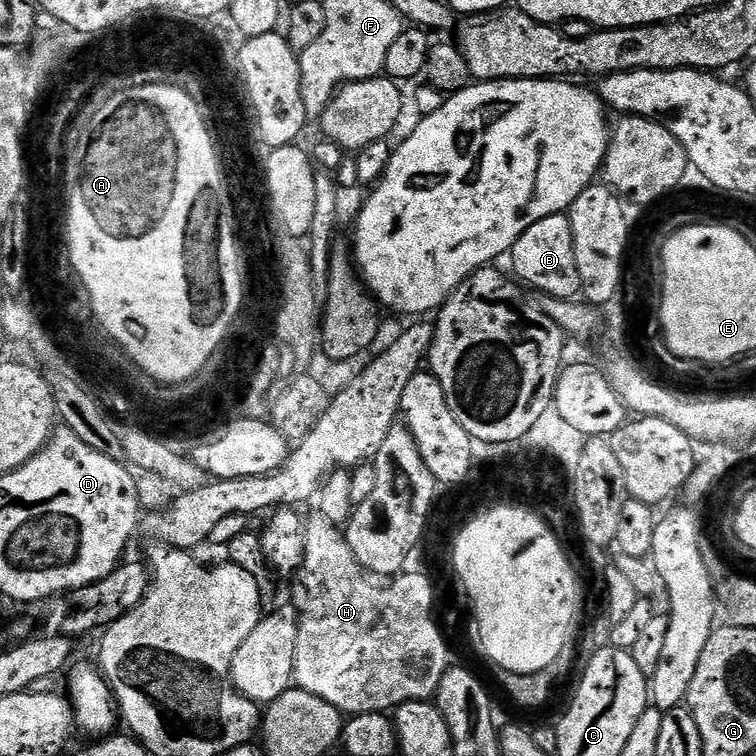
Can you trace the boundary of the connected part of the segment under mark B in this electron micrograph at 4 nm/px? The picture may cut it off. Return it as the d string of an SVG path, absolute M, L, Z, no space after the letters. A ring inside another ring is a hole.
M567 215L547 216L542 218L542 222L534 222L534 226L527 228L516 240L510 259L511 271L529 289L537 288L544 296L553 296L556 300L572 300L581 291L578 263L575 261L574 234Z

